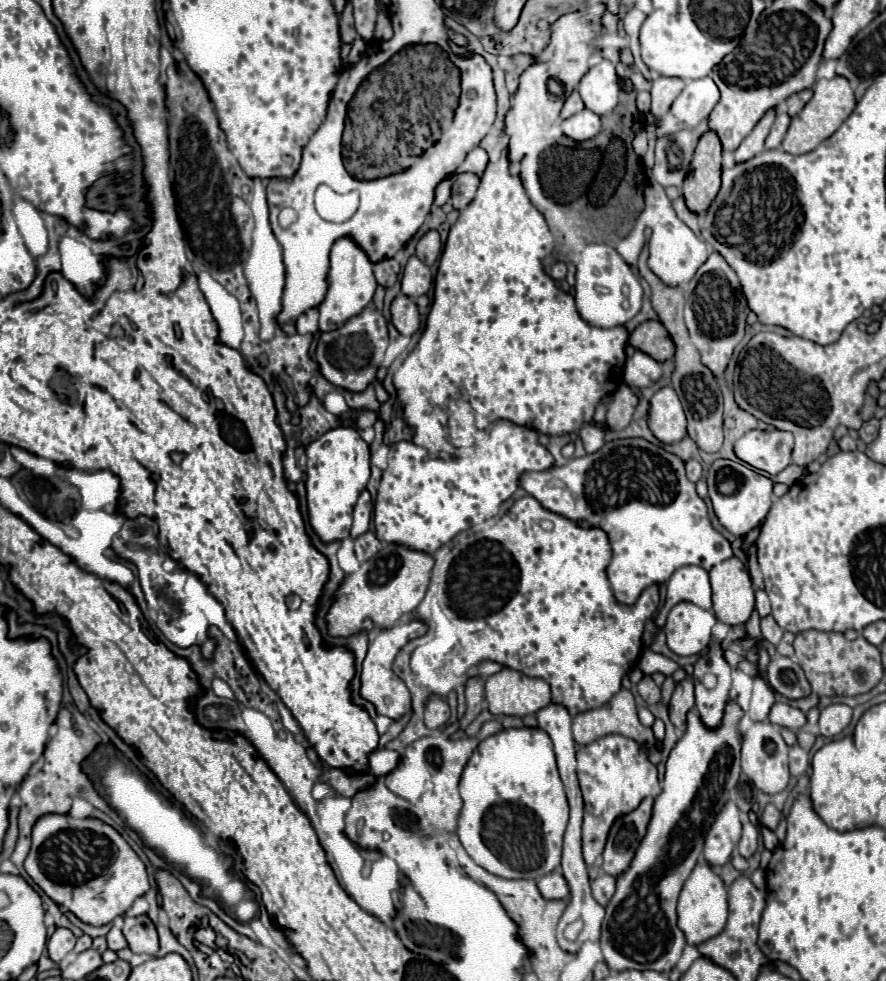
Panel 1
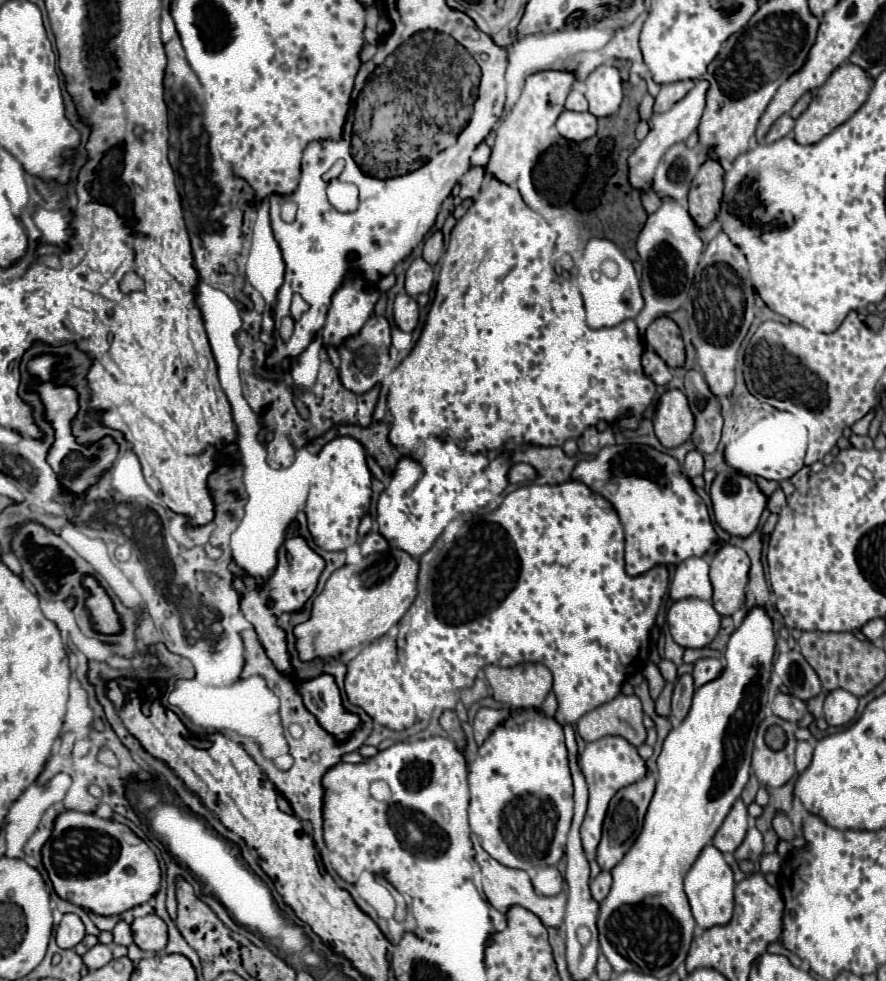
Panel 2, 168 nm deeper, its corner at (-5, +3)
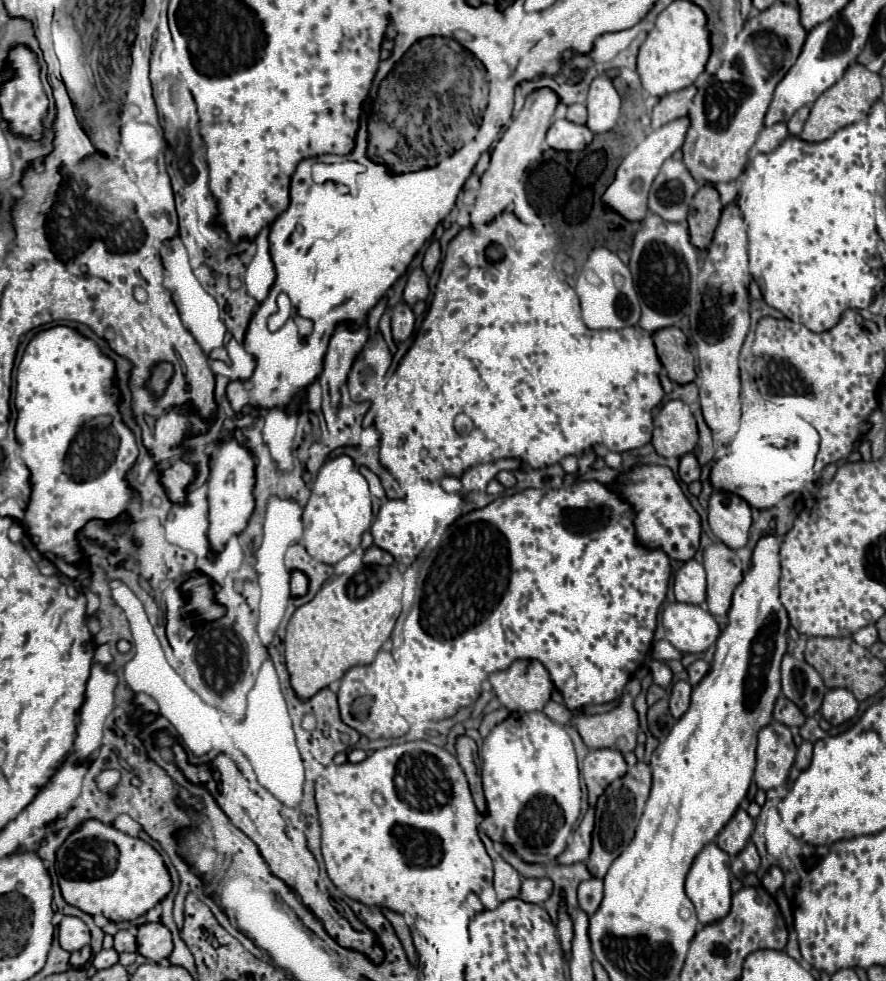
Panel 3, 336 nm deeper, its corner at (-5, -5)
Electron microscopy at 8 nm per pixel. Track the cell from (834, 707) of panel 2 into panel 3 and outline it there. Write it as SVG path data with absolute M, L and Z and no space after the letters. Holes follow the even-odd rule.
M829 689L823 697L821 711L831 725L841 725L857 713L857 707L857 699L847 689Z

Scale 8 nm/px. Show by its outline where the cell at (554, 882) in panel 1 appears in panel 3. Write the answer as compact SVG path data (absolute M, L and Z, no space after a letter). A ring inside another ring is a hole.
M525 879L521 883L521 891L519 891L519 897L527 903L545 903L551 895L551 889L553 889L553 883L549 879Z

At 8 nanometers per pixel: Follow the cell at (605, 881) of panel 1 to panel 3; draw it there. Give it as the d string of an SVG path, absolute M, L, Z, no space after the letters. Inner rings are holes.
M587 879L579 885L579 907L581 911L585 911L587 915L593 915L603 899L603 881L601 879Z

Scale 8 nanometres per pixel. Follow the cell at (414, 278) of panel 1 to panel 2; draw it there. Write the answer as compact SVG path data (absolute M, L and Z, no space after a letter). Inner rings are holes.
M423 257L413 259L411 267L407 269L405 291L411 297L417 297L421 293L427 293L431 287L433 287L433 269L431 269L431 265Z

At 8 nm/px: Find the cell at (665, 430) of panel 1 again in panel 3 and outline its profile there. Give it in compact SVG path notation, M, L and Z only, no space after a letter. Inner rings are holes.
M667 401L653 431L653 447L661 457L681 457L697 445L697 423L683 401Z

